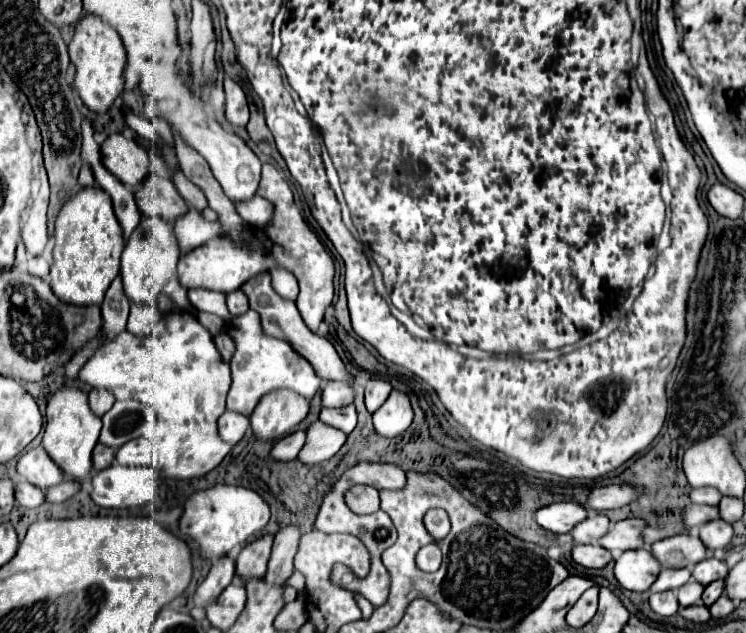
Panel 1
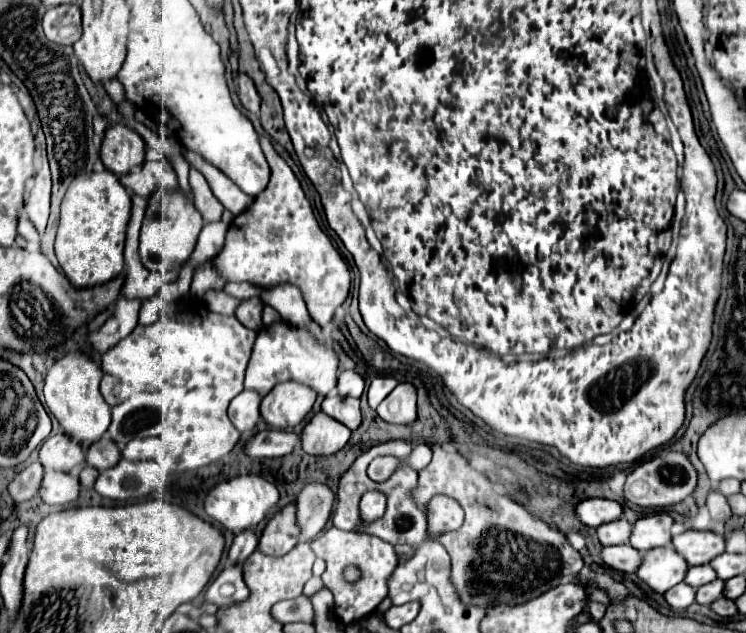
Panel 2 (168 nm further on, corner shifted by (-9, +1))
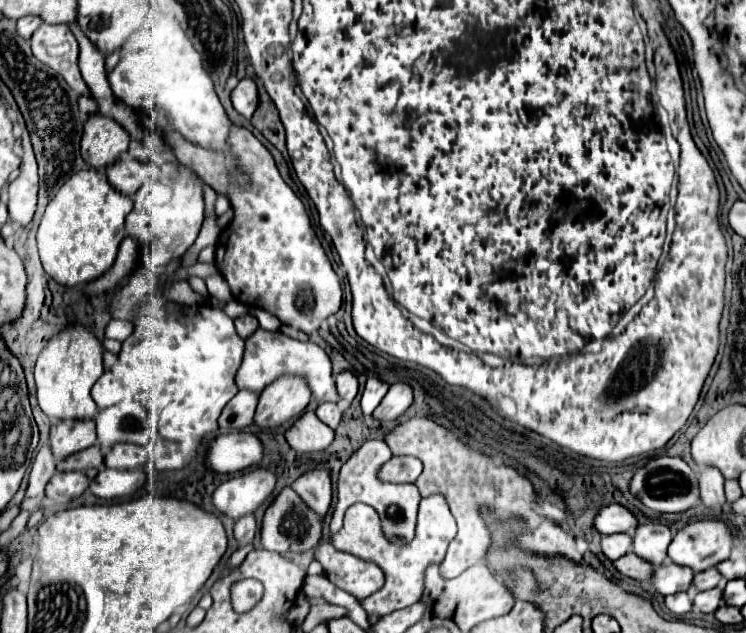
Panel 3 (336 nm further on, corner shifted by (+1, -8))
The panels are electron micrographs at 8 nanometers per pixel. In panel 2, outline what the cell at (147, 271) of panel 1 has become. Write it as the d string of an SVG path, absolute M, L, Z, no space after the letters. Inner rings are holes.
M159 189L149 199L143 227L141 227L139 257L143 267L161 275L165 275L171 269L179 269L193 253L201 227L203 227L203 219L201 219L201 213L195 209L191 197L185 197L181 189L175 193Z

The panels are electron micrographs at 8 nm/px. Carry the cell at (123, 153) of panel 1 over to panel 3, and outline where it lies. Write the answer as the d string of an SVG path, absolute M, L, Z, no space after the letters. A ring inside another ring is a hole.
M91 114L85 120L81 138L81 156L93 168L107 168L129 146L129 132L109 116Z

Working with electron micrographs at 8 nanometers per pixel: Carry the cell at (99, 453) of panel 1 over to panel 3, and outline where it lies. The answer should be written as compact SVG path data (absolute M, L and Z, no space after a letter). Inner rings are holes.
M95 444L61 460L61 464L57 464L57 470L67 472L67 470L87 470L87 468L101 468L101 466L103 466L103 450L99 444Z

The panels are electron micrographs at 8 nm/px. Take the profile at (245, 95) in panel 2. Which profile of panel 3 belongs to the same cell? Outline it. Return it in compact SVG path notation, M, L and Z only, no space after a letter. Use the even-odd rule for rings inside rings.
M243 78L237 88L231 92L231 100L235 110L245 116L247 120L253 116L257 104L259 104L259 96L257 96L257 84L251 78Z

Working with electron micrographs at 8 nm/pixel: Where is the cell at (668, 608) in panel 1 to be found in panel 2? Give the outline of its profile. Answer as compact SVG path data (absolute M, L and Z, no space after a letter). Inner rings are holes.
M679 583L665 593L665 601L669 603L671 609L687 609L691 603L695 603L695 591L697 589L687 587L685 583Z

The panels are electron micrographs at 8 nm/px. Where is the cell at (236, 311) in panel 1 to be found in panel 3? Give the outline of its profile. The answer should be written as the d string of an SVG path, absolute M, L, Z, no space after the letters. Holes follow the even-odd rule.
M245 314L245 316L235 318L235 328L237 328L237 334L245 340L245 338L249 338L249 336L259 328L259 322L257 322L255 316Z

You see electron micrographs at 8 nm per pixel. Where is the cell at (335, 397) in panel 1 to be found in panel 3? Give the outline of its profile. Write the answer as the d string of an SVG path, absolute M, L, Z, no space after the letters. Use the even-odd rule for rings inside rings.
M343 370L337 374L337 390L339 390L339 396L341 396L341 408L349 408L353 398L357 396L357 390L359 390L359 382L357 382L357 376L349 370Z

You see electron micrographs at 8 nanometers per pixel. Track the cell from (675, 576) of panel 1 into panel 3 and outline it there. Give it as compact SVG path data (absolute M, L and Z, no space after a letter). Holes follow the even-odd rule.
M709 568L705 572L699 572L695 576L695 590L701 592L701 590L711 590L711 588L717 588L721 584L723 576L719 574L717 568Z

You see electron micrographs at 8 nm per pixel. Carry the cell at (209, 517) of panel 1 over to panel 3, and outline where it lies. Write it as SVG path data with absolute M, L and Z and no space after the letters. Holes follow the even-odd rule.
M255 468L249 474L223 482L213 494L213 504L219 512L237 520L249 512L255 512L273 492L275 482L275 472L267 468Z

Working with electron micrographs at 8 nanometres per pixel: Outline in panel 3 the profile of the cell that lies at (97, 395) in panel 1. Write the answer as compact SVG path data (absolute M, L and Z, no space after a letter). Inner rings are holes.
M105 372L93 386L91 390L91 396L95 400L97 406L101 408L109 408L109 406L115 406L123 400L123 388L121 388L121 382L111 374L111 372Z

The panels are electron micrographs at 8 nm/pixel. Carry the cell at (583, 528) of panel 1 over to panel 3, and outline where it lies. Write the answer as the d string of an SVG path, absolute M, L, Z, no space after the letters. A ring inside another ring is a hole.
M613 534L613 536L603 536L601 540L603 554L609 560L619 560L621 556L625 556L631 550L631 544L633 544L631 534Z

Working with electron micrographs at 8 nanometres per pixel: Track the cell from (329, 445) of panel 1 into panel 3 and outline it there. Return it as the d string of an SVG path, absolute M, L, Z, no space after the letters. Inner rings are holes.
M305 412L287 432L285 438L289 446L297 452L317 452L325 450L333 442L333 430L323 424L315 412Z

